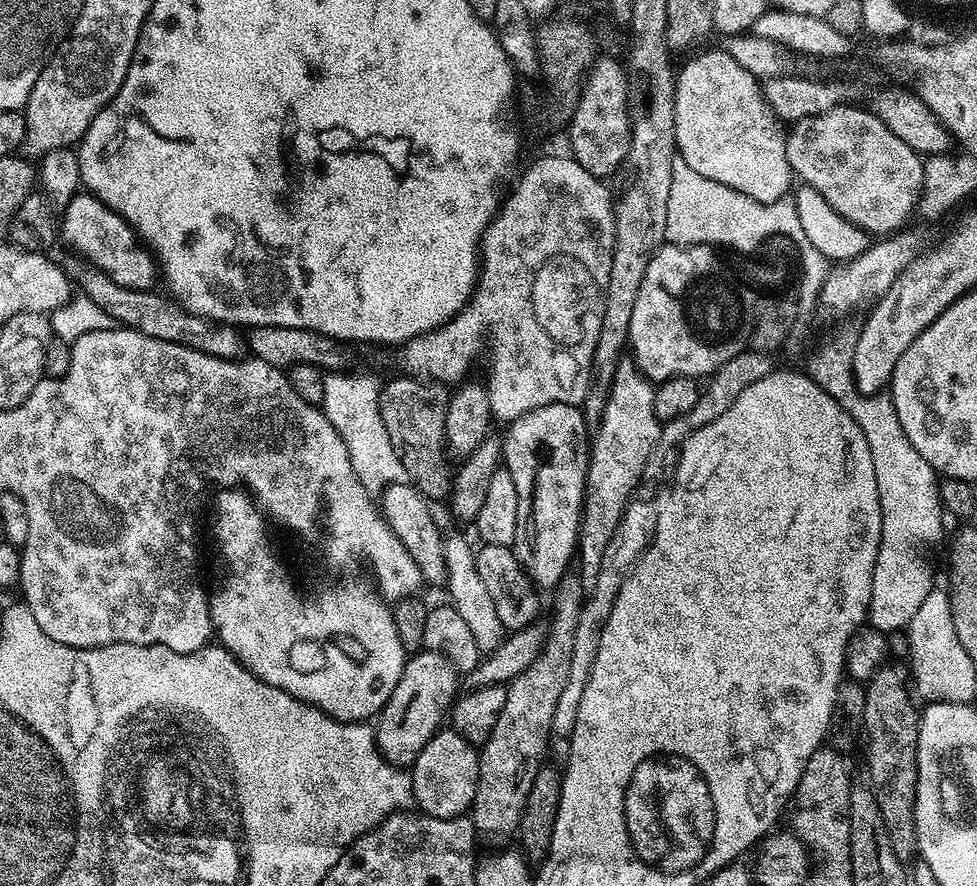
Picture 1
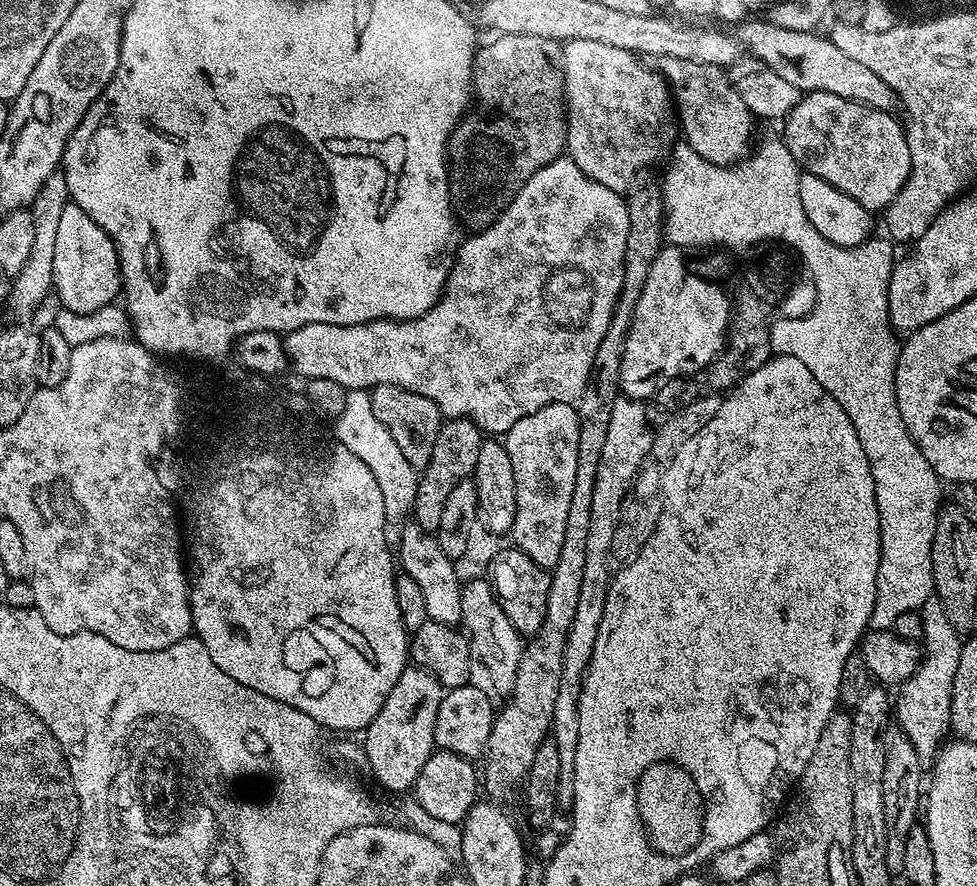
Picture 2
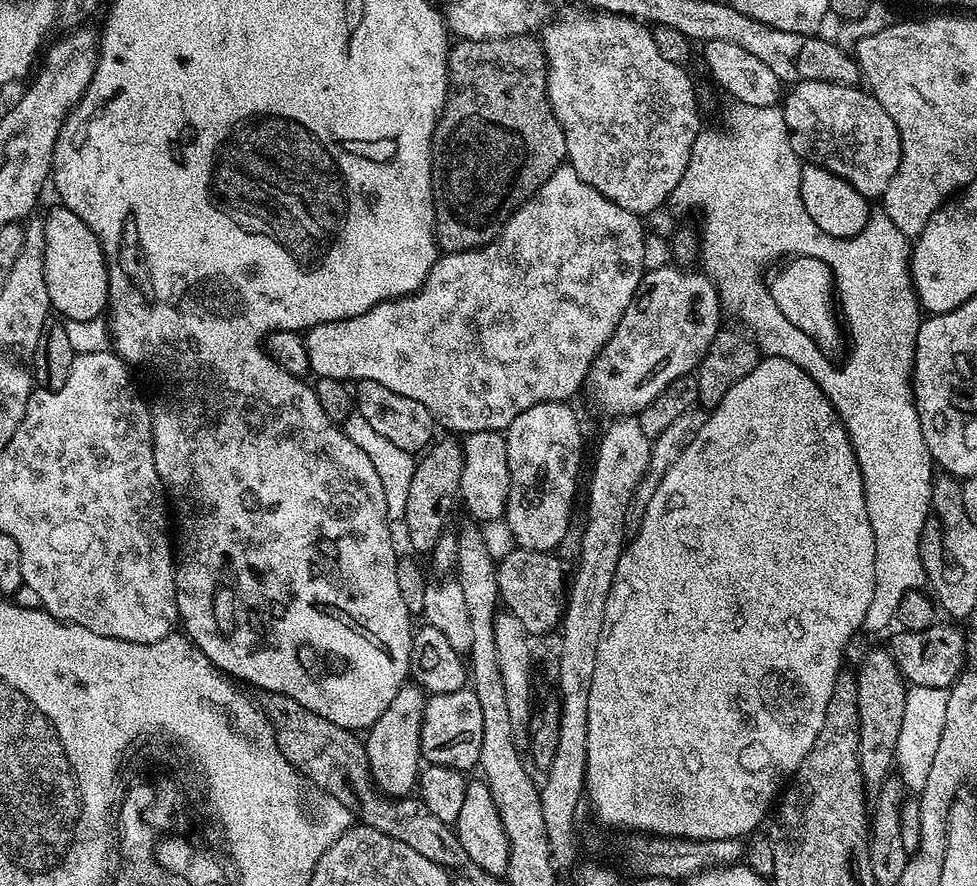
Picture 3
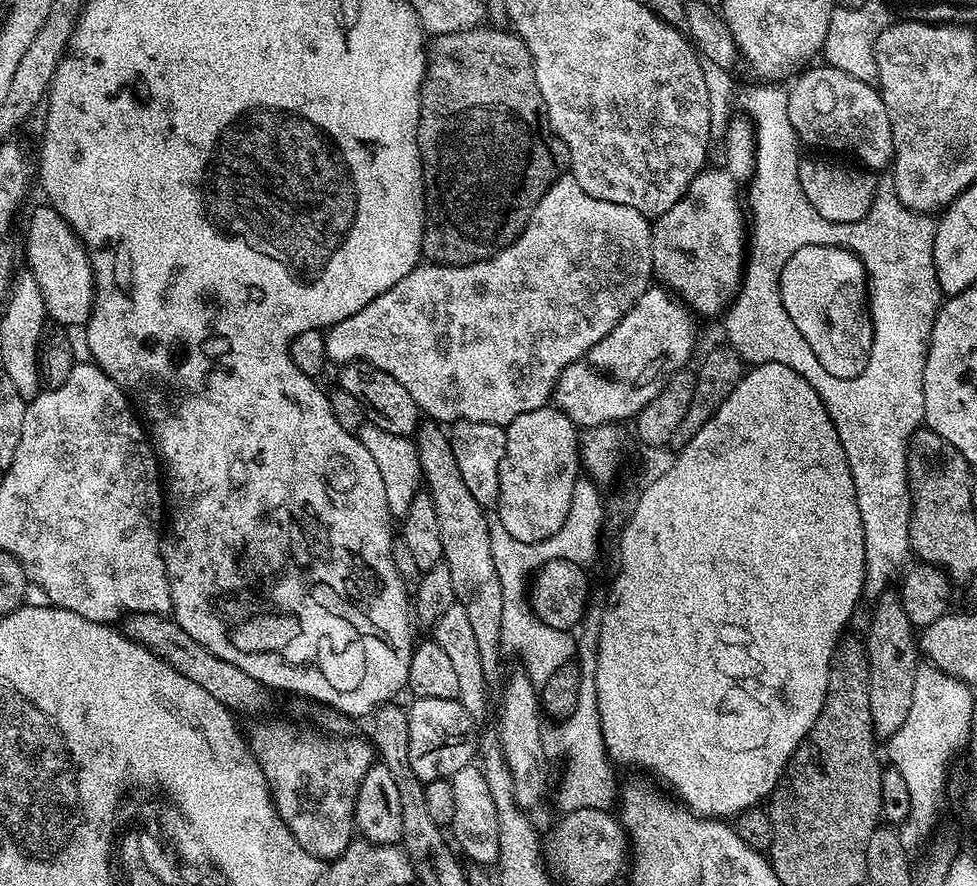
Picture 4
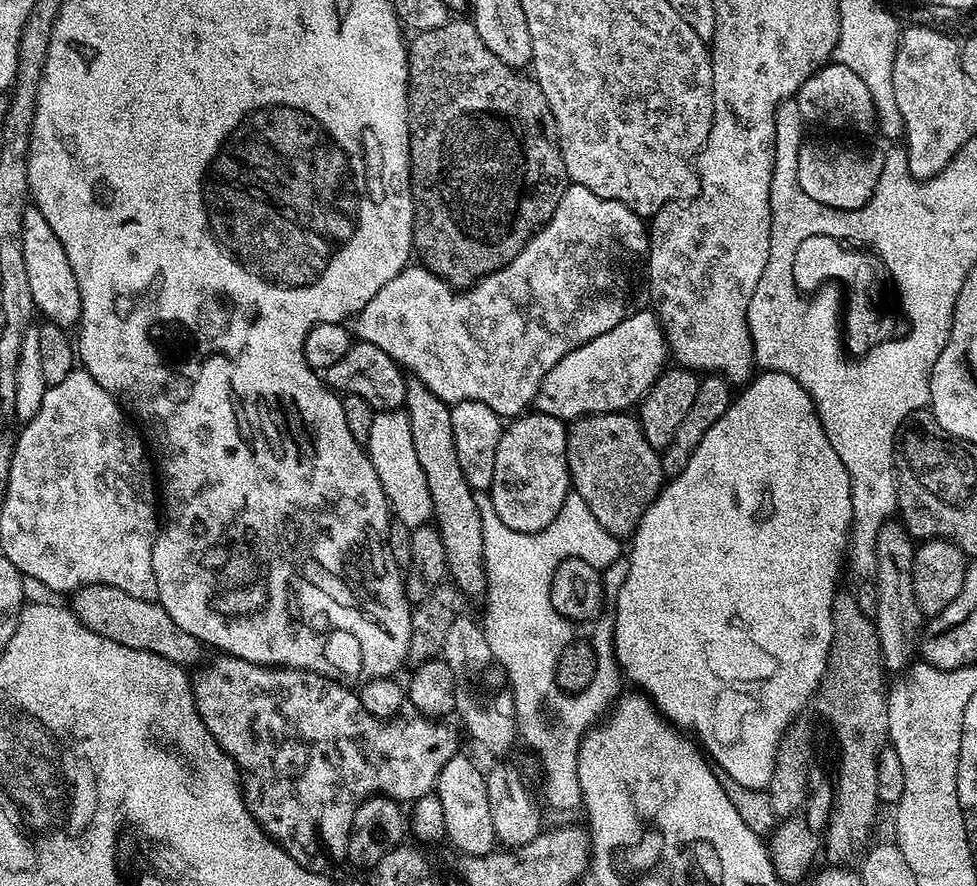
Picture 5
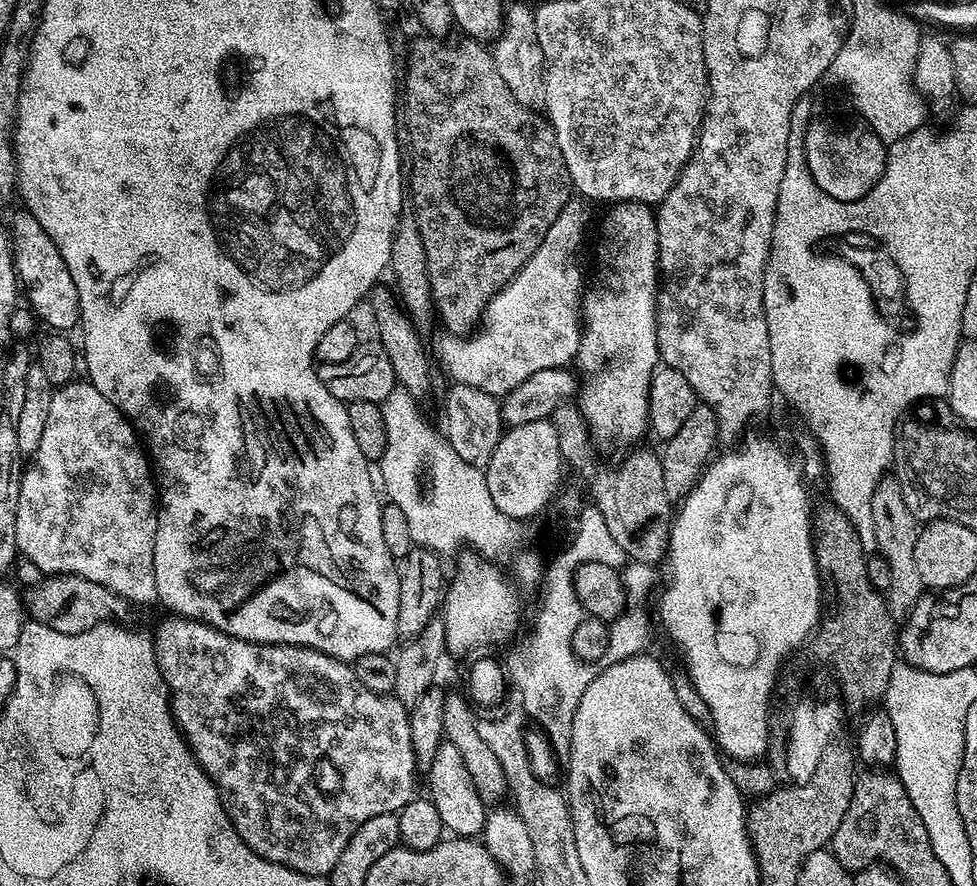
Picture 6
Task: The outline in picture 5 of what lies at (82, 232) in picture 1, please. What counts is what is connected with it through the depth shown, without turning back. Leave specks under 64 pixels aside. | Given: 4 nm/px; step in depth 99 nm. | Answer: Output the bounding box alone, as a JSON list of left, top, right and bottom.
[22,206,82,330]

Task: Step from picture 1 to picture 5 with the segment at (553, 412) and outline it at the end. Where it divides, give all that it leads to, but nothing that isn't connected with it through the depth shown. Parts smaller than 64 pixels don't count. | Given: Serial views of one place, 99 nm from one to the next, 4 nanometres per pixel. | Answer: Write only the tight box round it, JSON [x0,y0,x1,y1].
[490,410,570,532]

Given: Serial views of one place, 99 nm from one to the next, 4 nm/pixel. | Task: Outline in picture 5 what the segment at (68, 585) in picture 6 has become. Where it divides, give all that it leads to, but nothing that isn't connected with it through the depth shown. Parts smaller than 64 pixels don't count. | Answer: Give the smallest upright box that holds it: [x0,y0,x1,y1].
[70,584,205,666]

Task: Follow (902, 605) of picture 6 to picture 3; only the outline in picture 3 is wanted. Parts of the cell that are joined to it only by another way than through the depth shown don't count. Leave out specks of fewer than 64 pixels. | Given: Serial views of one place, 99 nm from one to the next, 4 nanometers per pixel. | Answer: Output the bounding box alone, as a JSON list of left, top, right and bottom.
[856,647,908,793]

